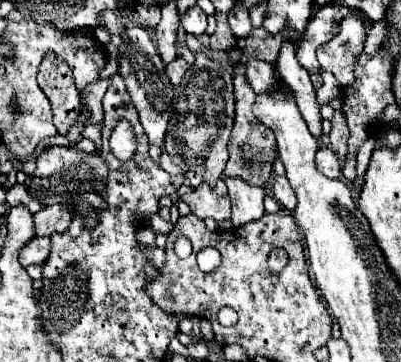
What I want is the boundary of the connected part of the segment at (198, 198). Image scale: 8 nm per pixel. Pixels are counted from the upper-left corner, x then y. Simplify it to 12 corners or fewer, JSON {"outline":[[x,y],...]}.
{"outline":[[223,180],[215,188],[199,184],[181,200],[201,220],[231,216]]}

